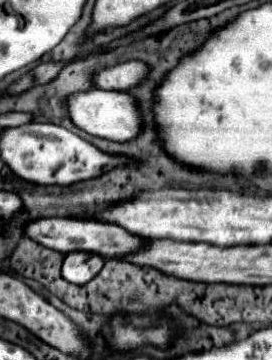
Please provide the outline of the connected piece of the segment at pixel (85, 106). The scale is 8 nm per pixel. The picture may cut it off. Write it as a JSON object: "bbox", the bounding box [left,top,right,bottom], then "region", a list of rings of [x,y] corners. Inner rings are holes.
{"bbox":[66,90,142,142],"region":[[[84,90],[84,92],[74,92],[66,98],[66,108],[68,116],[74,126],[84,130],[86,134],[114,140],[114,142],[128,142],[134,140],[140,130],[142,130],[142,116],[138,102],[132,94],[124,92],[104,92],[104,90]]]}

